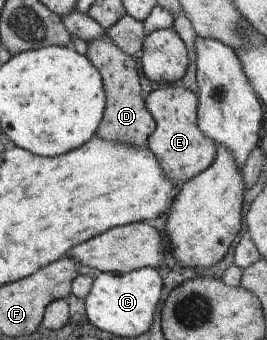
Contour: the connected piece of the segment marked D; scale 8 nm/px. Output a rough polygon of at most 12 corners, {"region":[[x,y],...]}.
{"region":[[87,42],[106,95],[97,136],[146,145],[156,121],[134,57]]}

